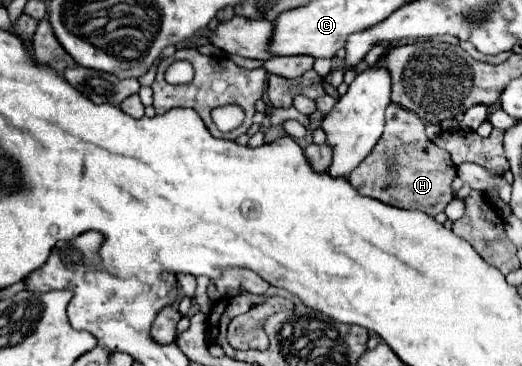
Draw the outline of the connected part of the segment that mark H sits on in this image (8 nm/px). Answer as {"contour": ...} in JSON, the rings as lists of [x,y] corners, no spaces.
{"contour":[[[389,104],[385,112],[385,132],[379,140],[379,144],[373,148],[373,152],[349,174],[351,186],[361,194],[369,196],[381,202],[387,202],[389,206],[405,208],[405,210],[423,210],[427,216],[437,216],[439,212],[445,210],[445,206],[453,200],[453,188],[451,182],[457,176],[457,168],[451,162],[451,156],[447,150],[435,146],[427,136],[425,136],[425,124],[415,112],[409,112],[397,104]]]}

